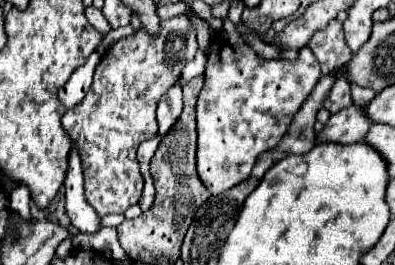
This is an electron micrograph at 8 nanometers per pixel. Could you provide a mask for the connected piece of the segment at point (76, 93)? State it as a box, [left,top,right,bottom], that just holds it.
[60,52,100,108]

